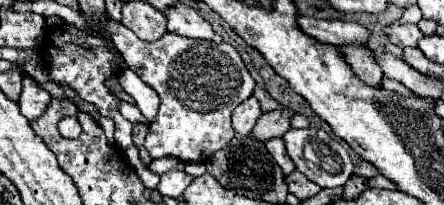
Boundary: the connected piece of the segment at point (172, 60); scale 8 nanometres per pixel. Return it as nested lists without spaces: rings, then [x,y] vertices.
[[[110,20],[110,26],[106,26],[106,30],[110,30],[112,42],[116,50],[122,54],[126,66],[134,70],[160,96],[158,114],[150,122],[144,142],[144,148],[152,158],[174,156],[182,162],[206,162],[210,154],[218,152],[234,138],[230,114],[238,104],[252,96],[254,78],[246,70],[240,54],[230,44],[216,40],[190,40],[176,34],[164,34],[158,42],[142,42],[132,30],[114,20]]]

